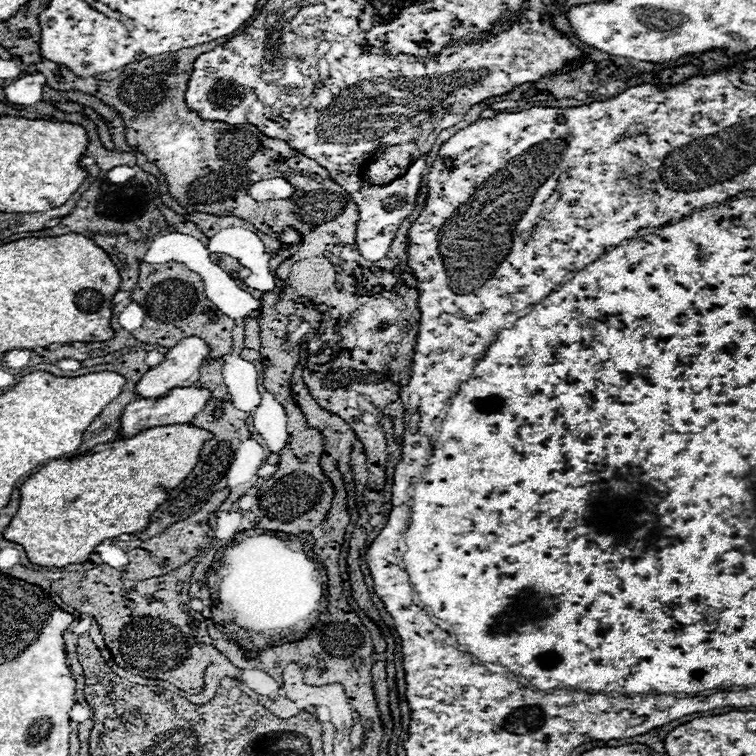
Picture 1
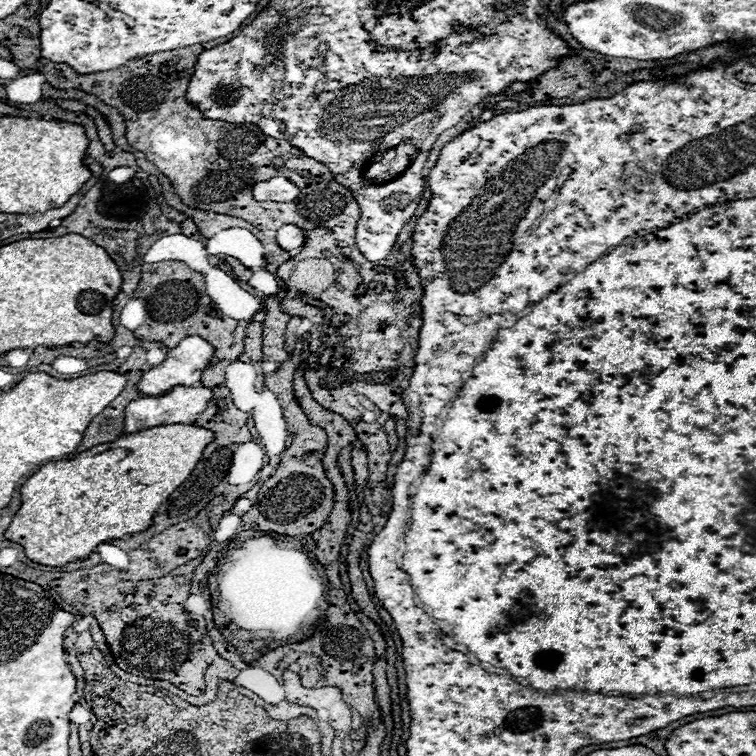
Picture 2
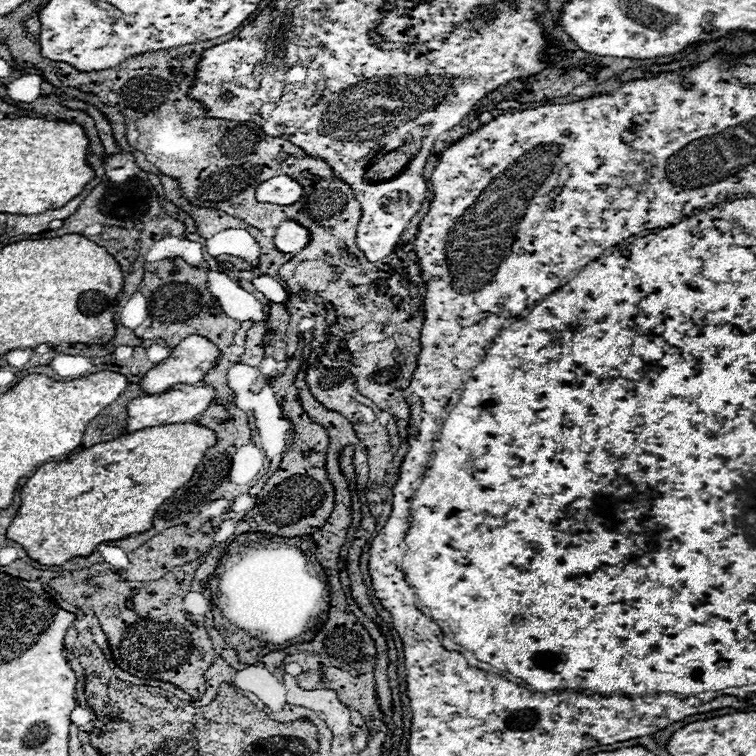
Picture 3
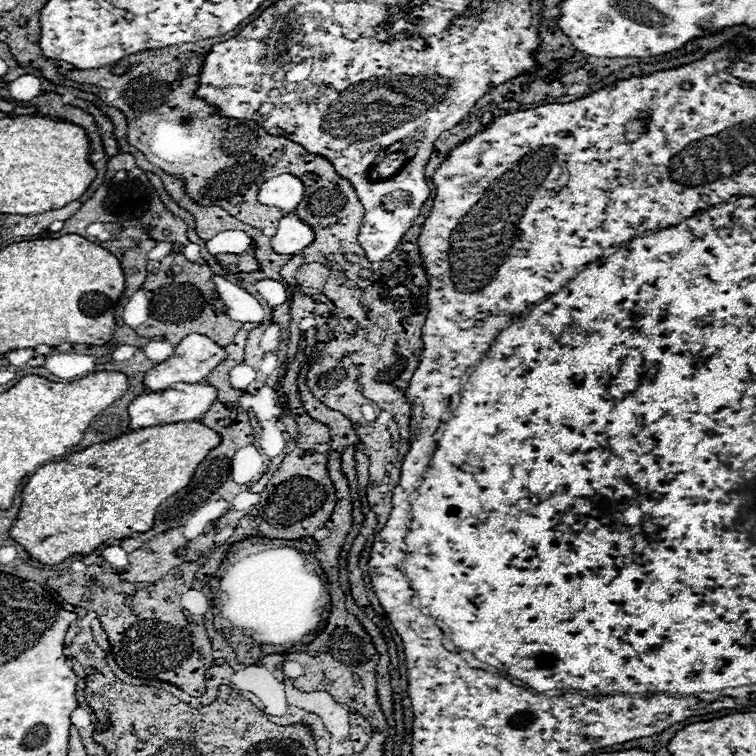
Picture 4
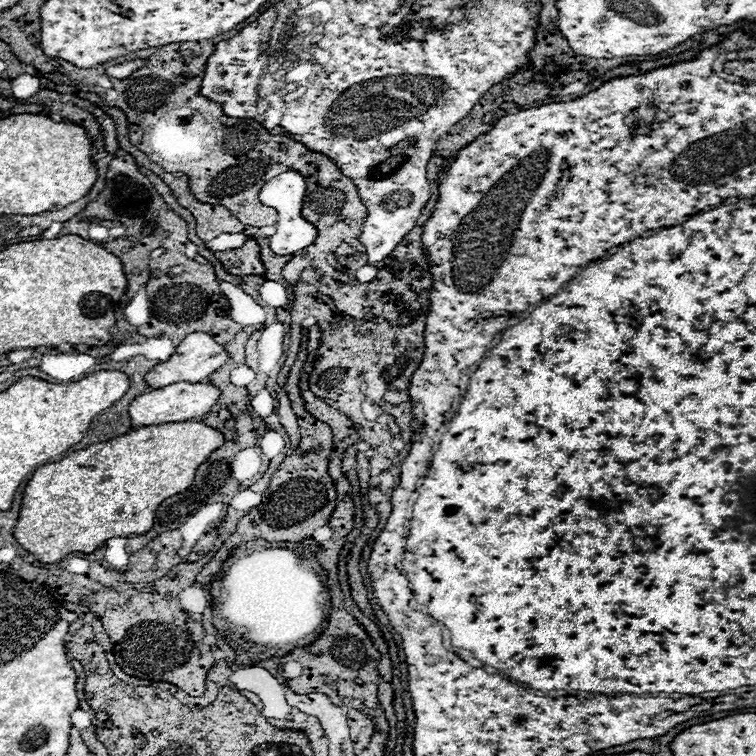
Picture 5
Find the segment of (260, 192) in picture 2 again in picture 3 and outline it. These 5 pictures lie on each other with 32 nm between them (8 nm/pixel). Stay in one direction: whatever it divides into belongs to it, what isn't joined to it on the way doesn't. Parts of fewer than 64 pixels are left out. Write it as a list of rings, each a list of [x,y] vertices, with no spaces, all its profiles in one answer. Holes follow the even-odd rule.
[[[286,174],[262,182],[256,190],[256,200],[258,202],[290,206],[290,204],[298,202],[300,198],[302,198],[302,186]]]

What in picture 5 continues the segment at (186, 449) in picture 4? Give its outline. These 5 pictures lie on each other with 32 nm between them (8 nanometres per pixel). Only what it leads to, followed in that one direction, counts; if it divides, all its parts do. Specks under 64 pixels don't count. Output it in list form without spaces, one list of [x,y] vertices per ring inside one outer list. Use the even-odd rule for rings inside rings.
[[[186,420],[134,428],[120,438],[96,442],[80,452],[72,452],[60,462],[46,464],[34,472],[22,496],[14,536],[36,560],[52,564],[72,552],[90,554],[106,540],[116,536],[130,538],[132,534],[146,534],[154,524],[156,508],[166,498],[176,496],[192,486],[196,468],[204,464],[214,450],[224,446],[224,442],[226,440],[220,430],[204,424],[202,420]]]

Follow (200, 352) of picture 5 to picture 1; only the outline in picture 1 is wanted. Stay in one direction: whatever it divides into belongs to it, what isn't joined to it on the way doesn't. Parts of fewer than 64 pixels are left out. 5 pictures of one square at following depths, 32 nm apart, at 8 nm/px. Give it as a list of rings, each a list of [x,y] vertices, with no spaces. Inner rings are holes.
[[[188,336],[180,340],[178,346],[170,348],[156,368],[150,368],[140,378],[136,394],[142,398],[160,398],[176,386],[194,386],[208,358],[210,346],[198,336]]]

